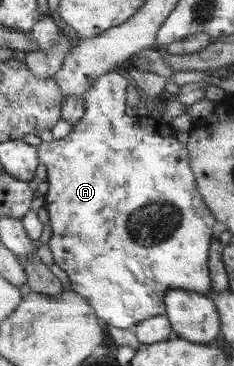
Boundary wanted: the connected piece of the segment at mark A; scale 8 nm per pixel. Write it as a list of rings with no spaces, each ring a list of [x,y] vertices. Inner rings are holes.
[[[119,72],[105,74],[95,80],[95,84],[84,95],[86,113],[81,122],[77,122],[66,137],[50,142],[41,142],[38,146],[40,164],[47,170],[48,191],[45,194],[45,209],[49,213],[49,224],[52,235],[47,246],[53,251],[56,265],[59,266],[70,279],[70,290],[78,292],[87,298],[87,302],[95,308],[104,324],[110,324],[123,330],[135,327],[148,318],[167,314],[165,296],[169,290],[189,290],[207,295],[212,290],[213,279],[210,271],[210,251],[213,244],[213,226],[217,224],[217,217],[208,208],[201,191],[197,189],[195,173],[191,166],[187,143],[179,142],[173,135],[163,136],[159,126],[139,126],[137,120],[125,114],[127,108],[127,78]]]

